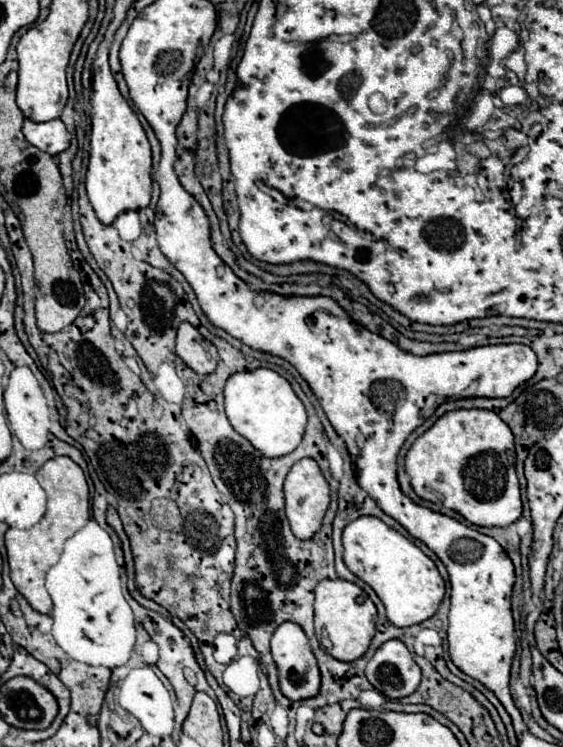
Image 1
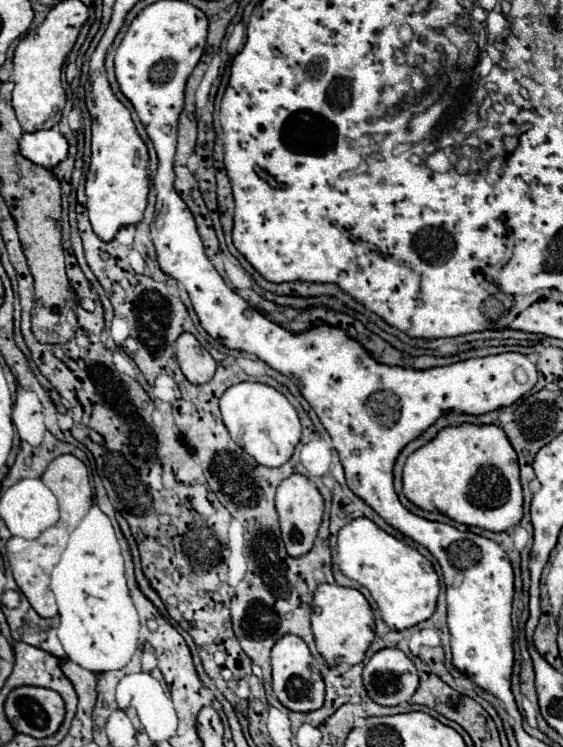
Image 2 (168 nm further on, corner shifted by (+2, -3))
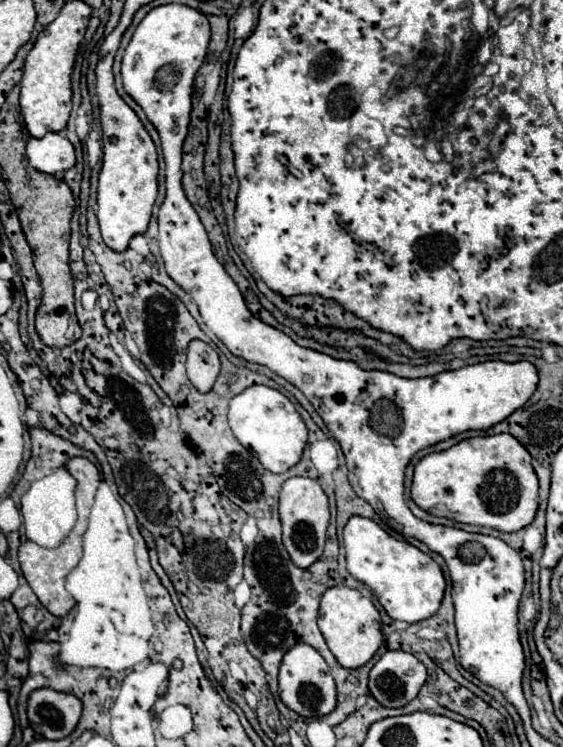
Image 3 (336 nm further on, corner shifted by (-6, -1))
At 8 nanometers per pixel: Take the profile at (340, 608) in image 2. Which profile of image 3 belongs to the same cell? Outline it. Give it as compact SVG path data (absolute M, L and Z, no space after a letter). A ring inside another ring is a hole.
M343 585L325 591L321 599L321 611L319 611L319 629L335 659L347 669L357 669L365 665L383 643L381 615L373 605L371 595Z

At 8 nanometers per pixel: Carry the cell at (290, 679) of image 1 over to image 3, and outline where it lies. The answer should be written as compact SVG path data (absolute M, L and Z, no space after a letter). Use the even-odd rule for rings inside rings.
M295 645L281 663L279 669L279 697L281 701L301 717L319 719L329 715L337 705L337 687L329 673L325 659L311 645Z

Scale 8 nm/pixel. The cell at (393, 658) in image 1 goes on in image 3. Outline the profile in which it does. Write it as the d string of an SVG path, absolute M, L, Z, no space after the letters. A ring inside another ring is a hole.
M387 651L369 673L369 693L383 707L405 707L427 679L425 665L407 651Z

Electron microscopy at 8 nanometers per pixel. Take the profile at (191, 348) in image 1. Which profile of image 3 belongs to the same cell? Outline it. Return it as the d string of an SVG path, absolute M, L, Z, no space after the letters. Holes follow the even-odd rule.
M195 339L187 347L187 375L199 393L211 391L219 375L219 355L203 341Z

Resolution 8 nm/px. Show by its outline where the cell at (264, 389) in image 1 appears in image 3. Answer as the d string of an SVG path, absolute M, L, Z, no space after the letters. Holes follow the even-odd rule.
M263 385L247 387L229 401L229 427L237 441L255 451L261 465L271 473L285 473L297 465L307 445L307 427L293 403L283 393Z

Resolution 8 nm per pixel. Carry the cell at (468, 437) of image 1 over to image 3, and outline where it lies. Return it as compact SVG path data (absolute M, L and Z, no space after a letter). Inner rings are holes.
M507 433L465 439L447 451L429 453L417 463L411 485L411 499L423 511L437 517L443 517L443 511L451 511L459 523L483 525L505 533L533 523L537 497L539 481L531 467L531 455Z

